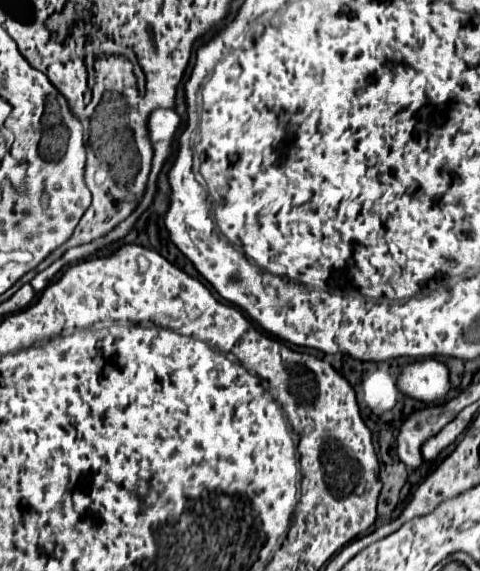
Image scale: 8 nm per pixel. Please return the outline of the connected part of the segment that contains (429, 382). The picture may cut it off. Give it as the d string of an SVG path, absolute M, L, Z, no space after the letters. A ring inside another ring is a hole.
M425 358L415 364L407 364L397 380L401 392L411 398L435 404L449 392L449 370L435 358Z

